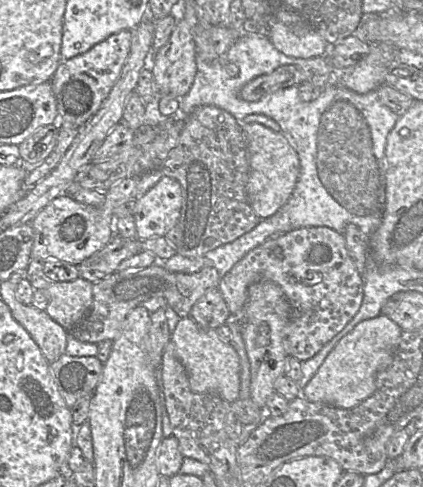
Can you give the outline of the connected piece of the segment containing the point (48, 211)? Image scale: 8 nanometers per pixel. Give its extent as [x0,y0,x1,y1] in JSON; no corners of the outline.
[31,179,137,266]

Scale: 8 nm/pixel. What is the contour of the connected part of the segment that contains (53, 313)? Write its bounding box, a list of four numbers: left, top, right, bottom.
[25,275,93,331]

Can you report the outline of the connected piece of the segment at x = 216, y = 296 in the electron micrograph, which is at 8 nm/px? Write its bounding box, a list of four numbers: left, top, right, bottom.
[190,288,231,329]

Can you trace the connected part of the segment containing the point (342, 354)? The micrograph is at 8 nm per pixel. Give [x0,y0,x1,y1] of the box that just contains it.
[302,316,403,408]

